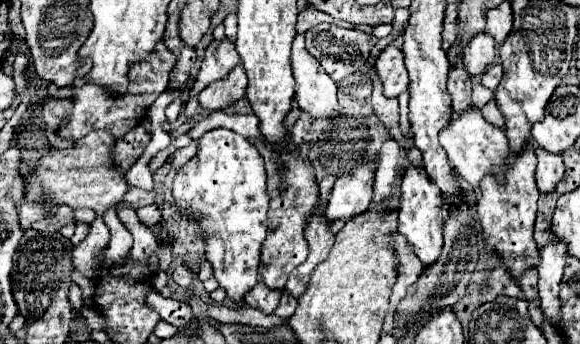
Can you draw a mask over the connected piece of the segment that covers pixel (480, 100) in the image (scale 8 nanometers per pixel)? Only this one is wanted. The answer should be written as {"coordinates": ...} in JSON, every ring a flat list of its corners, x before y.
{"coordinates":[[477,82,477,84,473,84,471,98,473,98,473,104,475,104,475,106,483,108,483,106,493,98,493,92,491,92,491,90,487,90,487,88,483,88,483,86]]}

